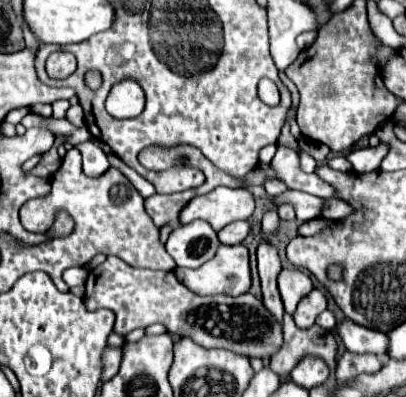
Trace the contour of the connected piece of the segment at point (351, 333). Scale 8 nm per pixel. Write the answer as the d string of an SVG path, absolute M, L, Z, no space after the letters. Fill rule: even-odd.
M351 320L337 324L337 332L343 338L349 352L373 354L383 362L389 358L389 336L387 334L375 332L371 328L363 328L359 324L353 324Z

